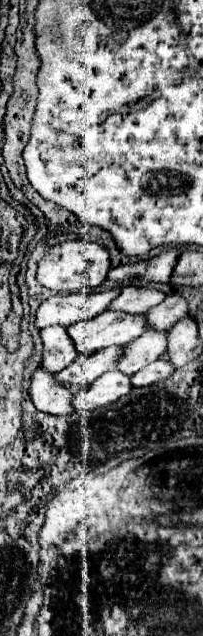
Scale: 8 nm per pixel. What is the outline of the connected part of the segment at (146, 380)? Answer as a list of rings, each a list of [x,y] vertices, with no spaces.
[[[159,359],[159,361],[143,367],[143,371],[135,373],[135,375],[131,377],[131,383],[133,383],[135,387],[153,385],[153,383],[157,383],[157,381],[167,379],[173,371],[175,371],[175,367],[171,367],[171,363],[167,363],[167,359]]]

